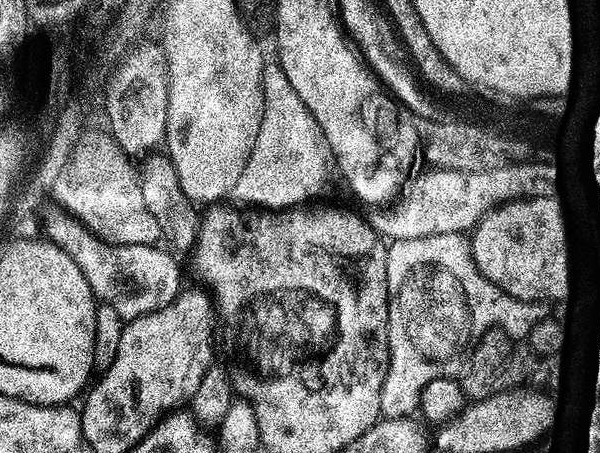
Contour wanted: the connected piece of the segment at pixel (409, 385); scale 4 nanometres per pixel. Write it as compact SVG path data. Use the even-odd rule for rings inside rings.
M435 234L413 240L399 238L388 243L385 255L387 256L387 292L389 293L389 367L383 380L383 392L379 396L379 408L381 418L408 418L418 413L423 388L427 388L431 380L450 377L454 373L452 371L453 358L459 357L461 353L464 355L470 349L471 343L480 338L482 334L488 334L494 328L500 327L497 325L508 314L513 314L519 309L519 303L510 294L503 292L495 284L491 284L491 280L482 276L477 265L473 263L473 248L470 239L465 234Z

